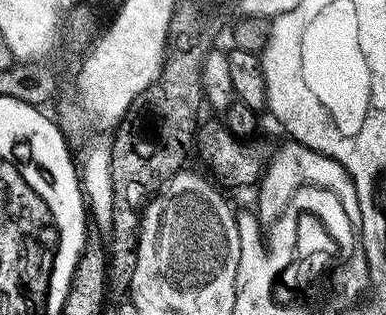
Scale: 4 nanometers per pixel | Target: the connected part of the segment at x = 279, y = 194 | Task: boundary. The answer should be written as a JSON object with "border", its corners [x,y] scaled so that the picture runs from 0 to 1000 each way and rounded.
{"border":[[[738,451],[744,454],[728,457],[715,479],[699,483],[692,530],[681,543],[681,565],[666,584],[666,610],[671,606],[666,683],[671,695],[692,714],[718,705],[738,676],[738,663],[769,600],[829,594],[873,613],[873,625],[883,635],[883,651],[891,654],[894,676],[904,692],[925,714],[938,711],[940,679],[930,648],[930,616],[904,546],[863,495],[795,470],[780,454]]]}

